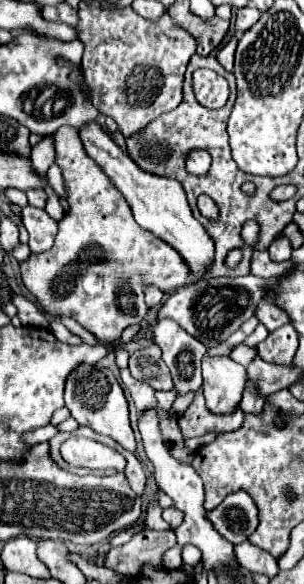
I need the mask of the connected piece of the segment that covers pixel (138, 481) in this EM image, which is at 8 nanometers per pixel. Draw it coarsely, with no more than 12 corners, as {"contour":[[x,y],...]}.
{"contour":[[119,446],[127,458],[124,473],[137,494],[145,488],[145,470],[133,452]]}

